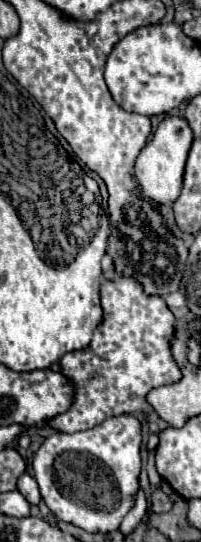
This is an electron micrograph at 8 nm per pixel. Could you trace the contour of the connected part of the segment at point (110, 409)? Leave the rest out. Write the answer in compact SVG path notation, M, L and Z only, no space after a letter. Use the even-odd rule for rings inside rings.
M121 275L117 279L105 279L101 285L101 307L103 307L103 321L93 333L93 341L89 347L81 351L71 351L61 359L61 373L75 389L75 399L71 407L55 415L47 421L49 427L61 431L61 433L75 433L91 429L105 419L113 415L125 415L125 413L153 413L153 407L147 403L147 393L161 385L177 383L183 375L179 371L179 365L175 363L171 355L171 337L175 333L175 315L167 307L165 299L159 295L147 295L143 287L139 287L139 281L127 275Z

